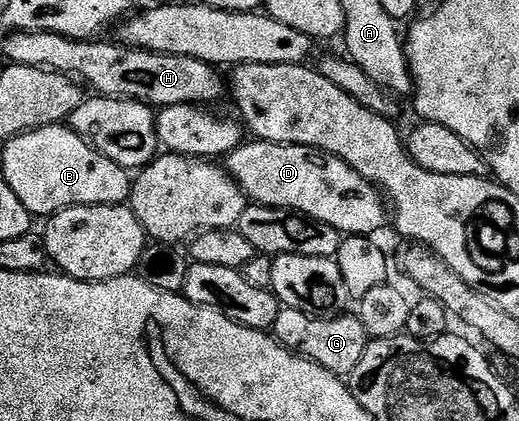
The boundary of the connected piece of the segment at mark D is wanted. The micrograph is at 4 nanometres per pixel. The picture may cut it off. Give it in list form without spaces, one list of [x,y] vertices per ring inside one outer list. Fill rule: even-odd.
[[[248,140],[227,155],[226,169],[253,203],[283,210],[297,210],[299,214],[326,220],[326,224],[338,228],[341,235],[372,236],[377,233],[375,230],[380,230],[384,226],[386,202],[381,191],[358,172],[354,172],[354,168],[350,168],[343,160],[326,154],[323,150],[314,150],[311,146],[281,146],[278,142]]]

